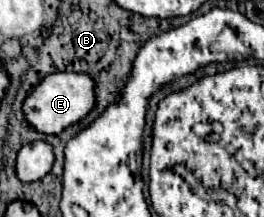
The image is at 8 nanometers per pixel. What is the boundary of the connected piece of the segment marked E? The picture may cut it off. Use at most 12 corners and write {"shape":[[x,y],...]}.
{"shape":[[43,77],[23,101],[25,123],[61,133],[93,109],[93,79]]}

